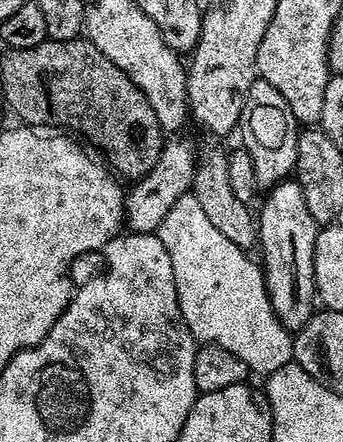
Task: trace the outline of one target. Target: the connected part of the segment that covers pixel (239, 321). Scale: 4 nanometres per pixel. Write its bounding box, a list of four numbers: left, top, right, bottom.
[158,192,294,375]

